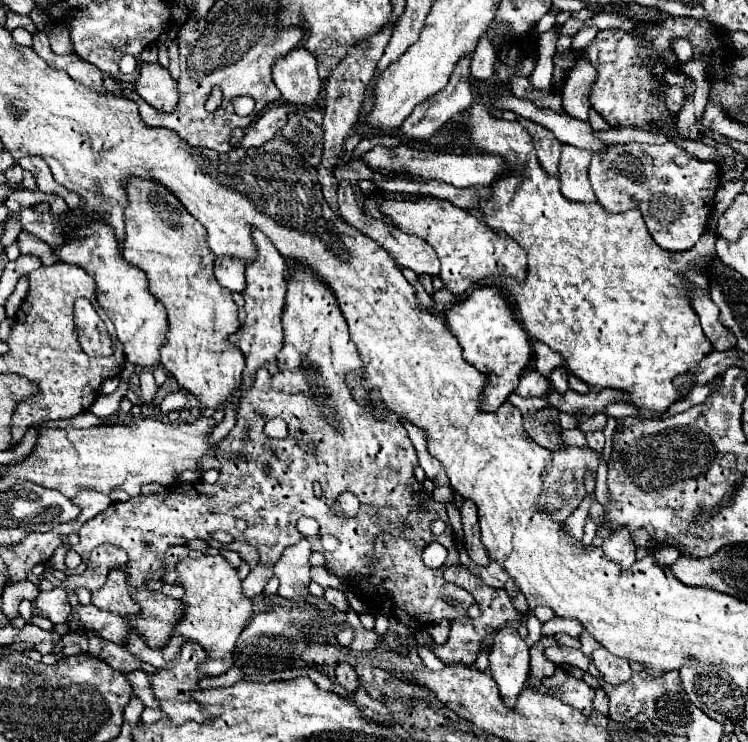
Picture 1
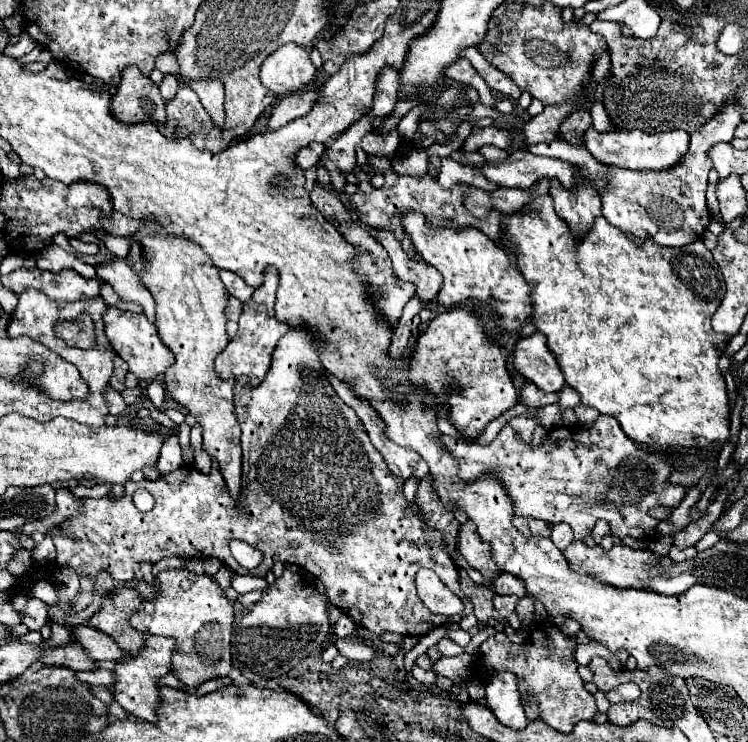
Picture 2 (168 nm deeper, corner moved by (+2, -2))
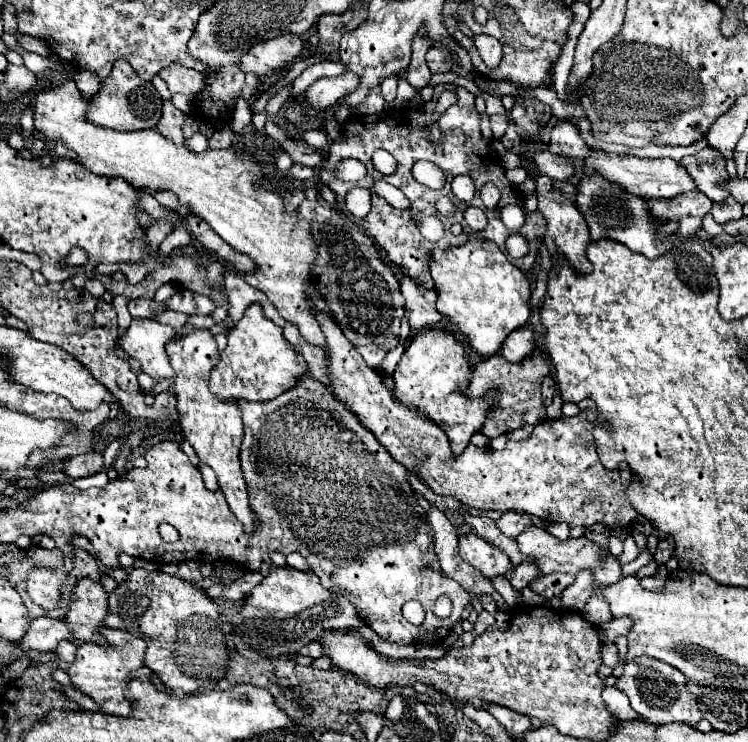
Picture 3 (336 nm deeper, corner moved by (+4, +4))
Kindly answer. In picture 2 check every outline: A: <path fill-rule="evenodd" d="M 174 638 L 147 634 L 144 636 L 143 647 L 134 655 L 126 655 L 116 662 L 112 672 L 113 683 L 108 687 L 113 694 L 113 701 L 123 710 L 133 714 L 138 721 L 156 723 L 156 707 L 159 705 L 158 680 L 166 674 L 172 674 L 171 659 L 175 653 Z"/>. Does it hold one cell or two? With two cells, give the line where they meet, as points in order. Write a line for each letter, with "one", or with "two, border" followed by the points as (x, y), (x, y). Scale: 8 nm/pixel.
A: one

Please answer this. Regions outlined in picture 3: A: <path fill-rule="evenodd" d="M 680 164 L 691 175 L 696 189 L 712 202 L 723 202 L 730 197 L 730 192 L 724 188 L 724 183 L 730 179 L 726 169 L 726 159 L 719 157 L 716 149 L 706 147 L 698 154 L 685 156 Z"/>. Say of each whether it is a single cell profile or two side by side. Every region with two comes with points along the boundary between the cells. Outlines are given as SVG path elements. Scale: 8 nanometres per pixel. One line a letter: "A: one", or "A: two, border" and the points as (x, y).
A: one

